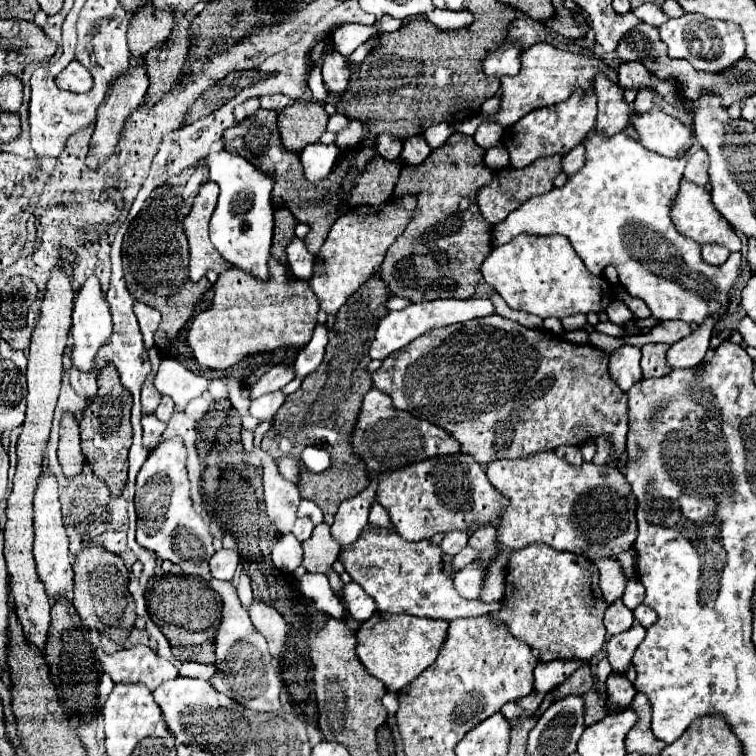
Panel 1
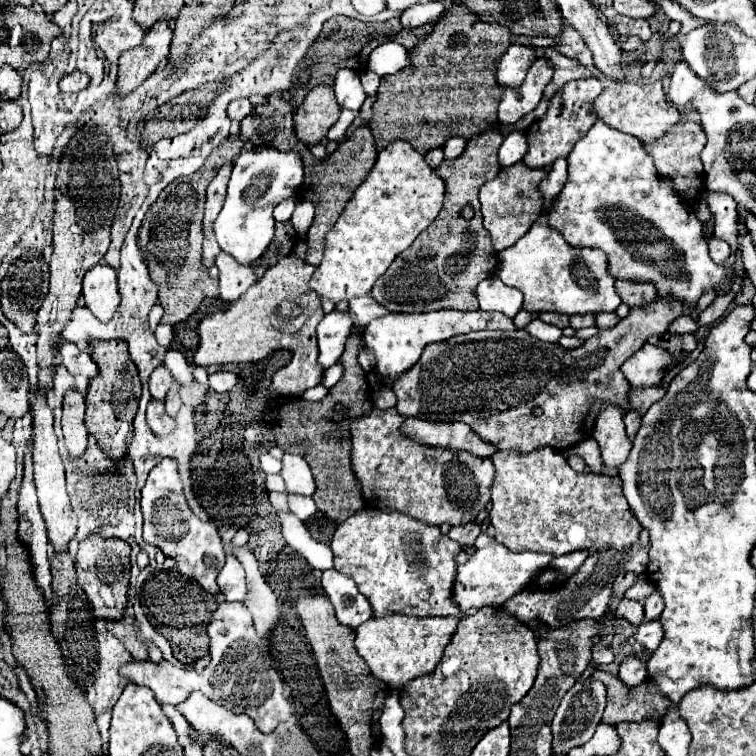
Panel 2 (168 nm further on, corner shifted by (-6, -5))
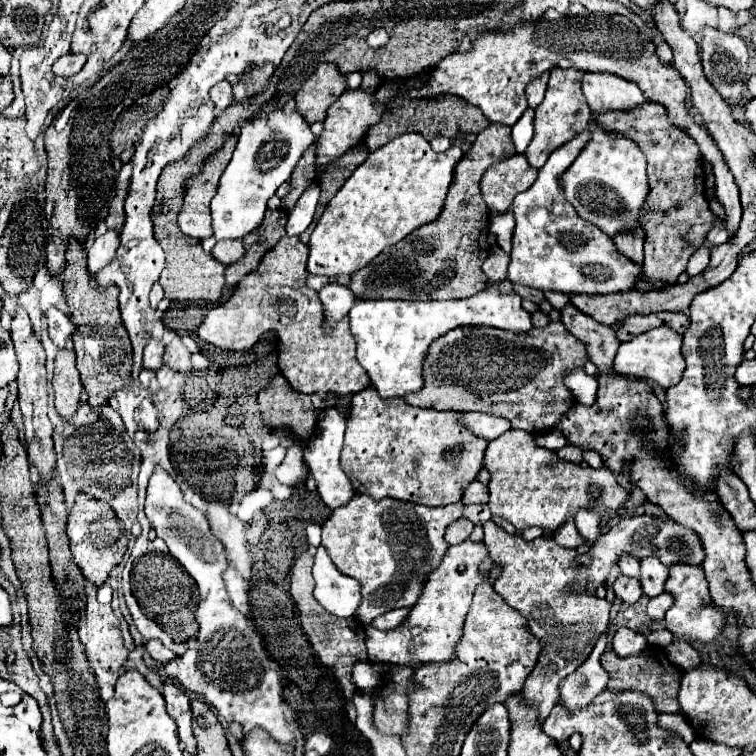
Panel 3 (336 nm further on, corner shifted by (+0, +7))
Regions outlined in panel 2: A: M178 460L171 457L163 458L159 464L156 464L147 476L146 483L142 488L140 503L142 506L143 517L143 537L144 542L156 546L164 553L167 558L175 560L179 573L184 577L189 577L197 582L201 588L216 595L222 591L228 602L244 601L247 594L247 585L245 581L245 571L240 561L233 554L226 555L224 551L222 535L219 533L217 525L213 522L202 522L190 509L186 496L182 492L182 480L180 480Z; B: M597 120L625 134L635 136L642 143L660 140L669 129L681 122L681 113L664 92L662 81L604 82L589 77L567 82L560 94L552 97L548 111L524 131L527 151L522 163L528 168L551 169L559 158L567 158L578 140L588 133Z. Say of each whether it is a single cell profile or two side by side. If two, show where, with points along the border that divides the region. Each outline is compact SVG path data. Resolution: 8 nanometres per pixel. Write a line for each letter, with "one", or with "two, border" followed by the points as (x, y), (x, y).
A: two, border (227, 555), (223, 566), (216, 576), (219, 590)
B: two, border (604, 82), (603, 89), (594, 100), (594, 109), (599, 119)

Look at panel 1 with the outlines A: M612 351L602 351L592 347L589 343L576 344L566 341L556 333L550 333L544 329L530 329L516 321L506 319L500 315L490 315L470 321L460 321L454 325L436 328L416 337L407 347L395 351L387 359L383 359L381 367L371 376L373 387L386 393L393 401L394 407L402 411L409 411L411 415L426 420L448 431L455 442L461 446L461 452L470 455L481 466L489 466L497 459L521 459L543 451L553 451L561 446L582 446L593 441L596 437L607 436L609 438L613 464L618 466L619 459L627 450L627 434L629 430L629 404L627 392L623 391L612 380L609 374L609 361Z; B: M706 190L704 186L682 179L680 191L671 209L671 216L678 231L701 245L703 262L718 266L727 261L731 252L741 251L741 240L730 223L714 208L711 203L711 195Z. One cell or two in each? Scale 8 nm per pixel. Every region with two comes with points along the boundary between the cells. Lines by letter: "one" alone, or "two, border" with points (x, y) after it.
A: one
B: two, border (701, 246), (709, 242), (718, 242), (725, 245), (731, 251)

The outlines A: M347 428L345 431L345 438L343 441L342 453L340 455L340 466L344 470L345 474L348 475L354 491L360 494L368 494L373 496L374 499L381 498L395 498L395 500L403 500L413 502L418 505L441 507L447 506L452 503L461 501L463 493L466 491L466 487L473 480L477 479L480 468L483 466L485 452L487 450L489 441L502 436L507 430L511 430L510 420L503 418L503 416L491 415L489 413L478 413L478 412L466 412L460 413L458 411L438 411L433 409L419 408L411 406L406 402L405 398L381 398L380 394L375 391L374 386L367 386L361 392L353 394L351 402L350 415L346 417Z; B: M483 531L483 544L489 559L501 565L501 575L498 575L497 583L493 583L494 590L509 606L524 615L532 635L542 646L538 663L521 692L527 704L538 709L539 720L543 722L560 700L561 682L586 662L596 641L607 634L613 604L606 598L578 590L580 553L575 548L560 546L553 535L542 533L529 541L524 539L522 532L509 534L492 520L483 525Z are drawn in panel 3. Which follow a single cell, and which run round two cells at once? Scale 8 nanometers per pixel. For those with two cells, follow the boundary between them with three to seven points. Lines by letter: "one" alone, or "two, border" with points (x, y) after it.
A: two, border (463, 413), (462, 422), (473, 433), (481, 435), (488, 441)
B: one

